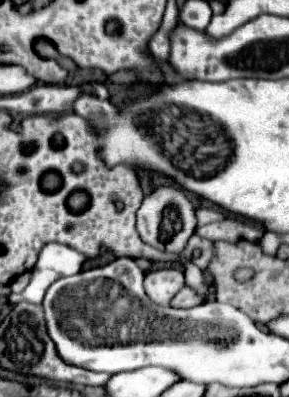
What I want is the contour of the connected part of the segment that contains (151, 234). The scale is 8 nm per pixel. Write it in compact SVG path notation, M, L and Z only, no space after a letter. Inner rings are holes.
M180 186L154 190L150 196L144 198L144 202L138 210L136 230L138 230L140 238L146 244L150 244L158 250L170 252L170 254L182 254L182 250L186 248L188 238L194 234L194 228L196 228L194 206L190 204L190 200L186 198L186 192Z

